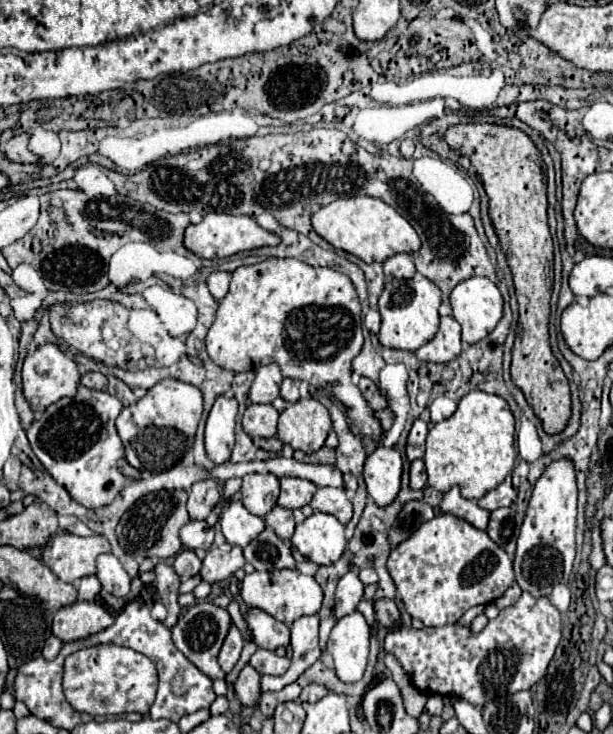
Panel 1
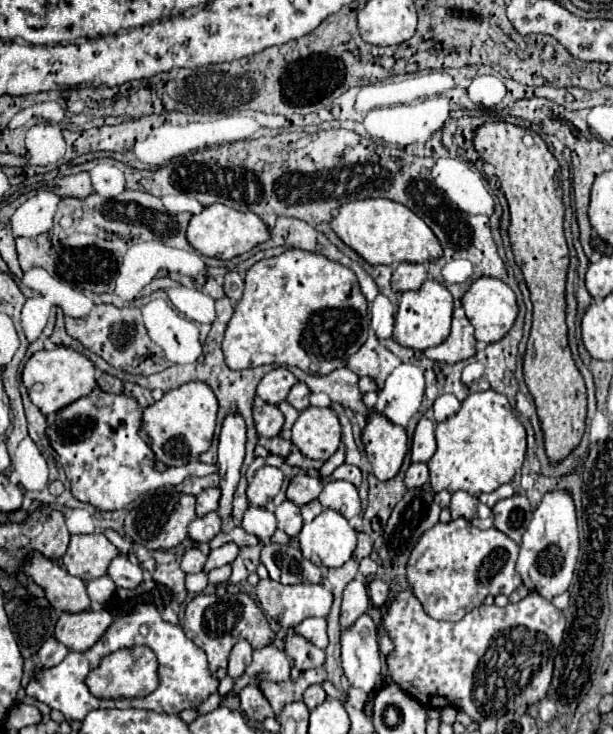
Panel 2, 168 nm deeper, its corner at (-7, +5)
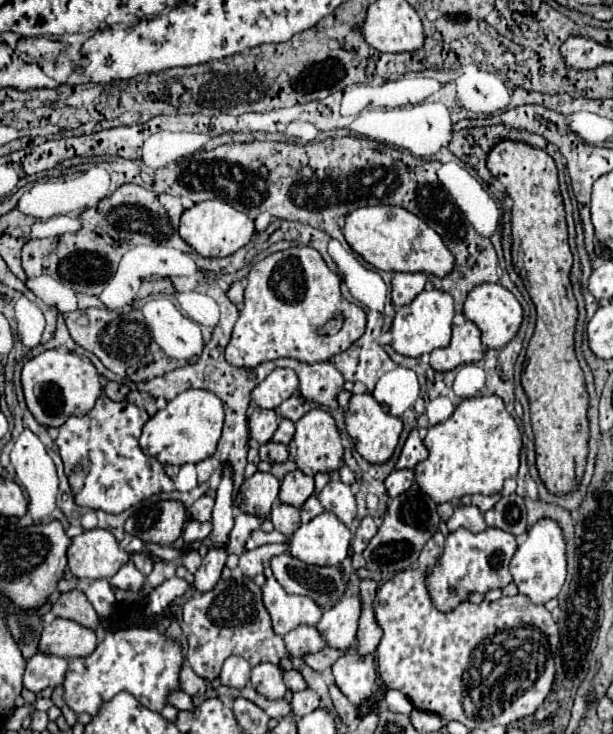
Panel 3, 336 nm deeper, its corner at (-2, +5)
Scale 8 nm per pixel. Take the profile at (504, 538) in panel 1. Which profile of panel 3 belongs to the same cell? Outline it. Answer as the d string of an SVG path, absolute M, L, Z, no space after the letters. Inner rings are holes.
M517 494L503 496L489 512L485 512L487 526L505 530L505 532L515 534L515 536L527 532L525 518L527 518L527 510L525 510L523 498Z

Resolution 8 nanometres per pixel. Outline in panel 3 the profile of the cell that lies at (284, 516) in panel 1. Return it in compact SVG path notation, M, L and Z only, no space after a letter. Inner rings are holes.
M277 502L273 506L273 510L271 510L271 522L275 524L275 530L283 532L285 536L291 536L299 528L299 524L301 524L299 508Z

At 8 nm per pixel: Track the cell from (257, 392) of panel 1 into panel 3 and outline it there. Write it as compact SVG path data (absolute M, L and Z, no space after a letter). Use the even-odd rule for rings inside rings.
M291 368L273 370L253 392L251 398L259 408L275 410L283 400L293 396L299 388L297 374Z

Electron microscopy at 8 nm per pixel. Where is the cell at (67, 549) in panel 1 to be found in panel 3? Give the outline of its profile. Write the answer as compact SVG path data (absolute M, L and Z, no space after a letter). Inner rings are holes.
M93 528L73 538L67 550L69 570L77 578L97 580L111 576L129 560L129 554L119 548L115 536L109 530Z

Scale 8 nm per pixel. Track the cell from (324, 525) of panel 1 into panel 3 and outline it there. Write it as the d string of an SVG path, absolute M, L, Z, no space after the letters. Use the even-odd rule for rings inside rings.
M331 512L315 516L311 522L301 524L291 536L289 552L293 558L313 566L333 566L347 558L351 544L349 528Z

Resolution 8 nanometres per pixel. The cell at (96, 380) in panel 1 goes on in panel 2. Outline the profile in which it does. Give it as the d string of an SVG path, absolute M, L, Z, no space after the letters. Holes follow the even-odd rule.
M100 374L100 378L96 380L98 388L102 388L104 392L112 392L112 394L122 394L122 382L116 376L110 374Z

